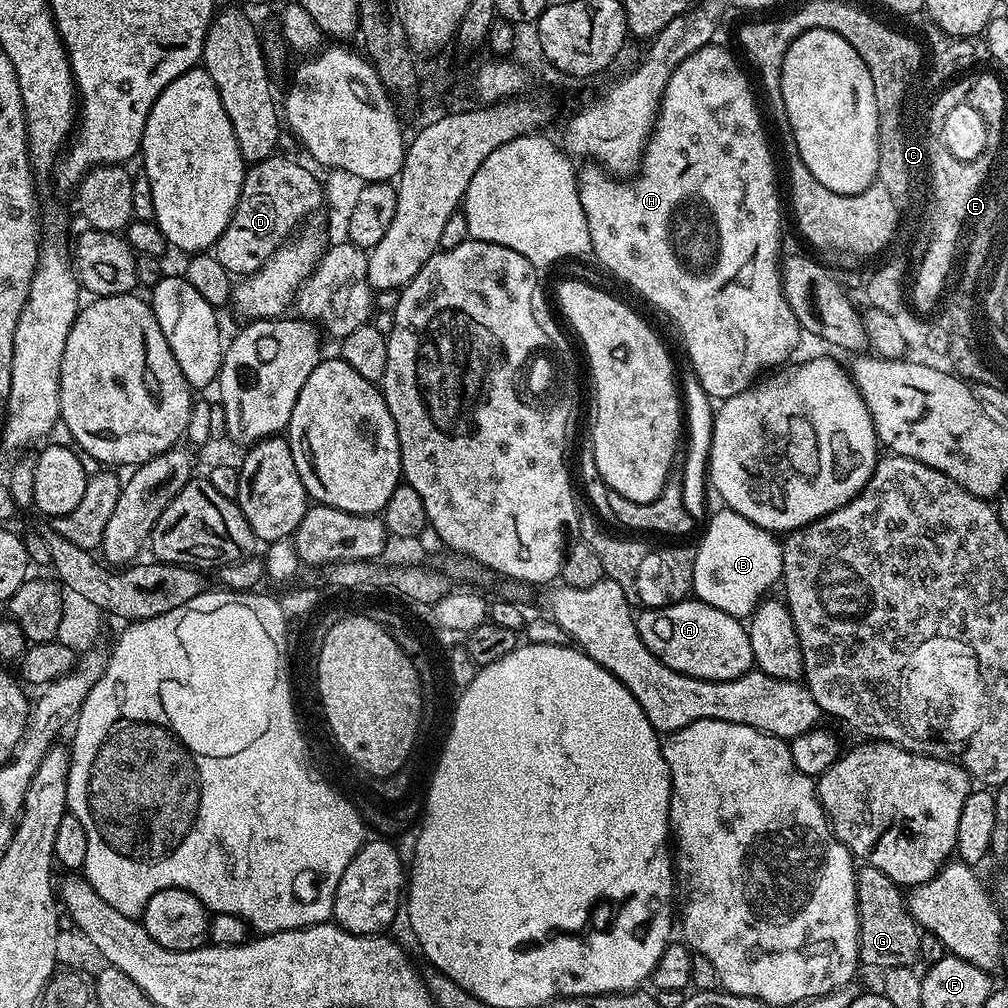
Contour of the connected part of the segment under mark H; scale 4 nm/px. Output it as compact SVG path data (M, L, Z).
M713 42L700 48L694 54L690 54L690 58L686 58L686 62L682 62L674 70L674 74L670 74L670 82L666 82L666 90L664 97L660 103L660 112L656 115L656 128L652 131L651 138L648 139L648 145L644 151L644 160L640 164L639 173L631 178L613 178L609 173L605 172L599 164L595 162L585 163L579 169L576 185L578 186L578 196L582 202L582 208L586 214L586 224L590 230L590 240L592 242L591 255L600 259L600 264L608 272L613 272L618 279L624 284L629 284L634 291L640 296L645 296L654 307L660 312L665 312L670 319L676 323L676 328L680 331L680 336L684 339L684 348L688 351L688 360L691 371L696 373L698 382L702 386L702 390L709 398L716 402L723 402L731 398L734 394L738 394L742 390L746 390L752 384L755 384L761 374L767 373L769 370L775 369L777 366L783 365L789 359L788 355L796 348L796 343L802 337L802 329L798 318L794 318L794 310L790 310L790 302L786 302L786 294L784 287L780 281L780 270L782 267L782 251L780 252L780 235L784 232L784 224L780 221L780 192L776 189L776 164L772 161L772 152L768 149L768 136L764 133L764 124L760 121L760 112L756 109L756 96L752 93L752 84L748 81L746 73L740 69L740 64L727 52L724 48L719 48L719 43Z

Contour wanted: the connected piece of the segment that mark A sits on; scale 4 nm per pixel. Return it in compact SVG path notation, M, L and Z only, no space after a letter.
M689 598L661 608L645 608L635 617L636 629L642 642L670 670L678 670L699 680L733 680L753 671L748 629L737 617L726 614L706 602Z

